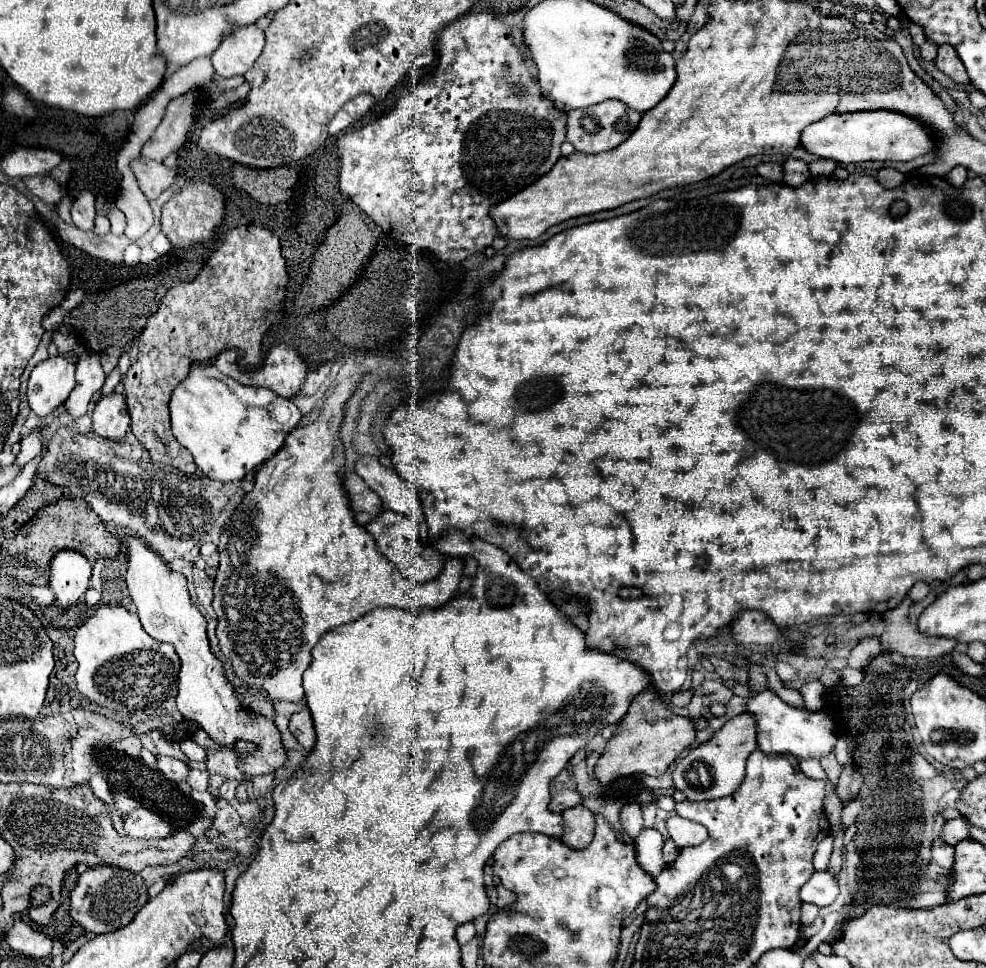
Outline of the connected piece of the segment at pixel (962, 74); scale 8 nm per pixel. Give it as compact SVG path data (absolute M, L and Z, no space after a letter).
M940 45L938 47L938 57L936 57L936 65L940 71L944 71L950 79L954 79L960 85L966 85L970 81L964 63L958 59L958 53L954 51L954 47L950 45Z

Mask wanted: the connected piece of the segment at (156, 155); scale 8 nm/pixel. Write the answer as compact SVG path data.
M190 93L172 99L166 107L162 123L156 127L148 143L144 143L142 155L148 155L152 161L164 161L170 153L178 151L186 141L186 133L194 121L192 105L194 99Z

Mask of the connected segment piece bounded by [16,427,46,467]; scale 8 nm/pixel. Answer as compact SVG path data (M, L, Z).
M40 427L40 429L34 429L34 431L26 433L26 435L22 435L22 439L20 439L20 453L16 455L16 465L18 465L18 467L26 465L26 463L32 461L36 455L40 455L44 431L46 431L46 427Z

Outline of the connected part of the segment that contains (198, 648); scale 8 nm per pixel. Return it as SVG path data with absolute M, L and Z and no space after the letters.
M138 537L124 539L124 555L128 559L128 571L126 571L128 591L138 609L142 627L154 639L174 645L182 661L178 675L180 679L178 697L176 697L182 715L186 719L194 719L222 747L232 747L236 739L256 743L258 751L254 755L240 757L240 769L248 773L248 777L264 775L274 771L276 767L282 767L282 763L286 761L286 753L282 749L280 731L270 719L240 707L240 699L234 687L224 679L222 663L210 653L208 637L206 637L206 619L190 603L186 577L182 573L172 571L170 565Z

